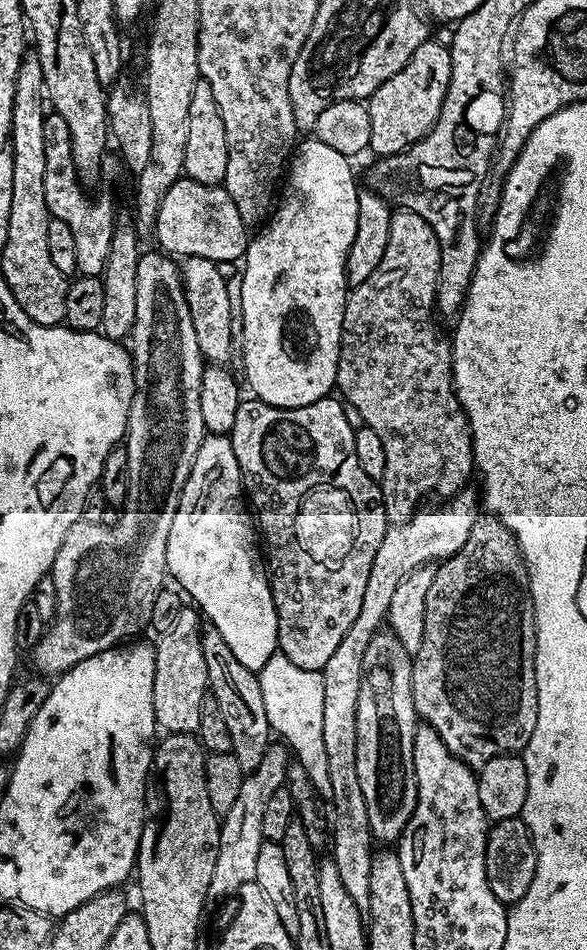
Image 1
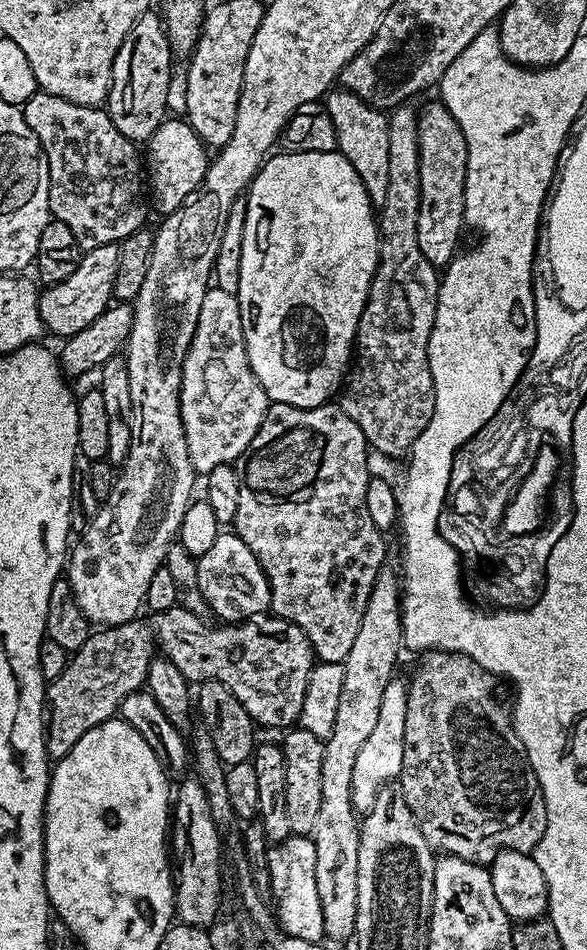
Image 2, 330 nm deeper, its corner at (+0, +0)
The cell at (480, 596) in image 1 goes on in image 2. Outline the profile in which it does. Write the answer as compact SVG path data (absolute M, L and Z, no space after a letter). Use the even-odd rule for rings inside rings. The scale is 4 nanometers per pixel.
M429 650L423 653L420 665L416 668L412 680L408 684L408 701L406 702L406 734L404 735L404 749L402 750L402 770L398 777L398 786L403 790L406 798L406 806L416 819L418 830L422 830L422 838L437 853L446 856L457 856L471 864L491 865L492 859L499 852L505 852L507 848L515 852L535 853L538 842L546 830L546 802L542 794L542 786L534 774L534 770L528 761L526 750L522 746L522 738L512 725L512 713L509 705L504 705L500 697L501 681L482 666L471 660L469 656L463 656L460 652L442 652Z

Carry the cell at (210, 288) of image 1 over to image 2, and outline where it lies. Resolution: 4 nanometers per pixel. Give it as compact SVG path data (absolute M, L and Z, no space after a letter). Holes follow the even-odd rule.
M209 287L206 298L202 298L202 311L198 313L198 330L188 347L188 356L182 366L180 387L180 413L186 430L186 442L190 450L190 462L197 474L206 474L214 466L239 461L248 451L254 434L262 426L268 413L268 395L258 382L246 354L246 342L242 334L242 314L236 301L236 293L221 288Z

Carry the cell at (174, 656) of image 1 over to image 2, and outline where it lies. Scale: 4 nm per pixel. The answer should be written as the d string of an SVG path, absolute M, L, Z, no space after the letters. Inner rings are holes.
M224 530L208 544L206 554L196 561L198 586L205 595L213 617L224 622L248 620L267 613L270 608L270 586L258 558L250 554L250 546L235 531Z

